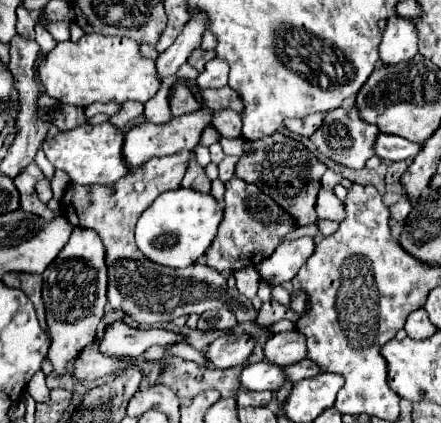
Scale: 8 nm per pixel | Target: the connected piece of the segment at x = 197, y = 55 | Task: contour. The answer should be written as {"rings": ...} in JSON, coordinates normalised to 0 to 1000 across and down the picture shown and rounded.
{"rings":[[[454,109],[431,128],[431,137],[426,137],[426,151],[431,156],[440,156],[449,170],[463,170],[463,151],[472,147],[472,142],[481,142],[490,132],[490,123],[485,118],[458,118]]]}

